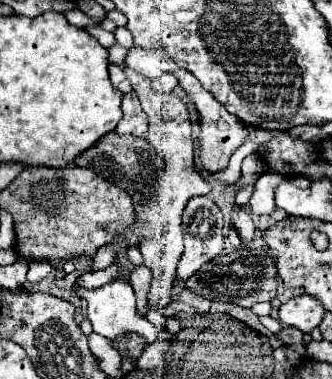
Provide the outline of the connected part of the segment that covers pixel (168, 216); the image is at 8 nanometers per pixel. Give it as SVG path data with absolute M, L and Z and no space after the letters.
M127 71L125 75L131 81L133 91L139 95L143 111L149 115L147 139L151 141L151 145L157 149L157 153L165 161L165 171L163 171L163 179L161 179L161 187L159 187L161 203L159 203L155 219L153 219L155 227L159 229L159 237L157 239L145 239L145 241L141 241L141 247L139 247L141 255L143 255L143 263L153 273L151 287L147 293L147 311L153 311L153 309L161 309L169 303L171 283L175 279L175 269L177 269L177 263L179 263L181 253L183 253L181 215L183 215L185 203L195 195L207 195L211 191L211 185L205 177L199 175L195 161L193 161L193 129L191 129L187 103L177 95L155 93L151 87L151 79L147 79L139 73Z

